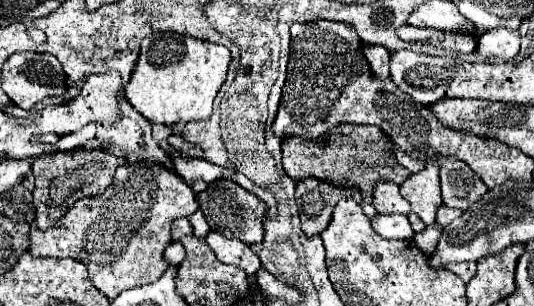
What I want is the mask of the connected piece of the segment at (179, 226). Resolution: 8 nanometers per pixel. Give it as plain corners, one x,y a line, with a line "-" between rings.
182,218
182,220
176,220
172,224
172,240
180,240
182,236
188,236
192,234
192,226
188,222
188,218

